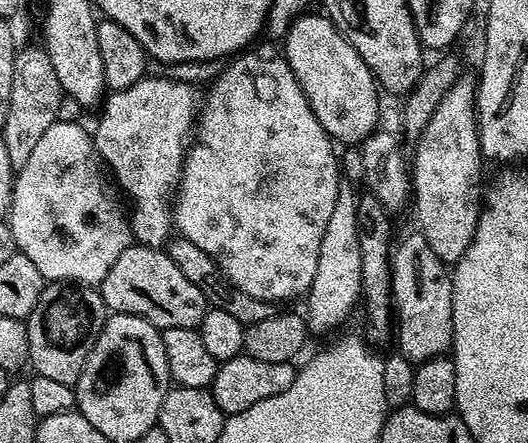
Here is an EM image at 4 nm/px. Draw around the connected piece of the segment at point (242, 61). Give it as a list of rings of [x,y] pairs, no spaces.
[[[253,44],[239,55],[233,56],[225,64],[224,70],[215,74],[208,94],[203,94],[202,104],[198,109],[198,120],[194,125],[194,140],[189,144],[188,153],[184,157],[184,166],[180,172],[180,181],[176,184],[176,192],[172,202],[172,219],[177,234],[190,243],[195,243],[214,259],[217,270],[238,291],[246,291],[246,295],[254,295],[254,299],[281,303],[291,297],[303,298],[307,294],[310,283],[314,283],[314,271],[318,271],[318,247],[322,247],[322,235],[326,235],[326,223],[330,223],[330,214],[334,212],[334,199],[338,199],[338,183],[341,181],[340,162],[334,142],[318,123],[298,79],[288,66],[288,60],[279,48],[272,45]]]

